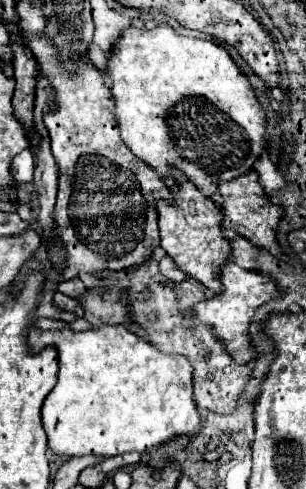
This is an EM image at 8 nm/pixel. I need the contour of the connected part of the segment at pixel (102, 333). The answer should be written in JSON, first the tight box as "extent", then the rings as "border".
{"extent":[28,325,202,457],"border":[[[102,325],[90,331],[32,331],[28,347],[39,353],[46,345],[54,345],[60,357],[58,383],[50,391],[42,407],[42,425],[48,435],[48,445],[58,455],[104,455],[116,457],[124,453],[150,453],[168,443],[172,437],[196,435],[202,427],[196,403],[192,399],[192,365],[188,357],[162,353],[152,343],[136,337],[124,325]]]}

